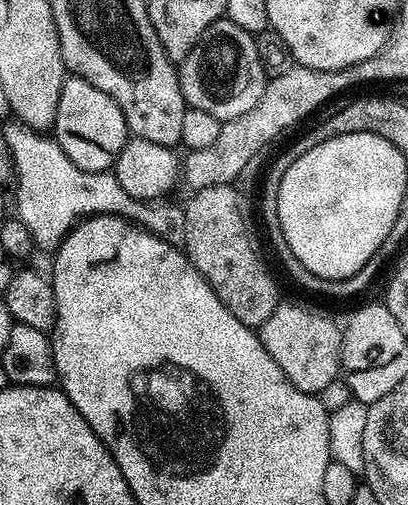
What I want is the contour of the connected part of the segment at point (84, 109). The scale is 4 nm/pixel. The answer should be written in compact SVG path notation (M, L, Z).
M67 76L60 91L60 103L56 107L56 119L52 126L53 140L84 171L105 173L113 170L114 160L128 140L126 120L120 107L100 87L92 87L82 77Z

